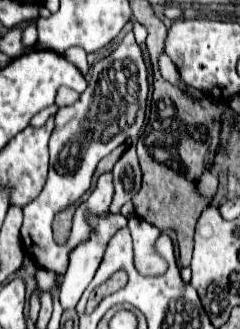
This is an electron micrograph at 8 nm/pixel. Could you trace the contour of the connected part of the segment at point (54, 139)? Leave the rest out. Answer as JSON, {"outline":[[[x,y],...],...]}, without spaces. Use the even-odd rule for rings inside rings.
{"outline":[[[127,33],[121,45],[109,53],[105,59],[91,67],[91,79],[87,89],[79,95],[73,105],[61,107],[55,113],[55,129],[49,139],[51,169],[47,183],[37,199],[23,207],[23,227],[21,241],[25,251],[45,269],[63,273],[65,271],[65,245],[57,245],[53,239],[51,223],[57,211],[75,203],[91,185],[95,165],[101,157],[109,155],[125,139],[139,135],[145,123],[145,107],[149,95],[147,65],[143,57],[143,47],[135,41],[133,33]]]}

